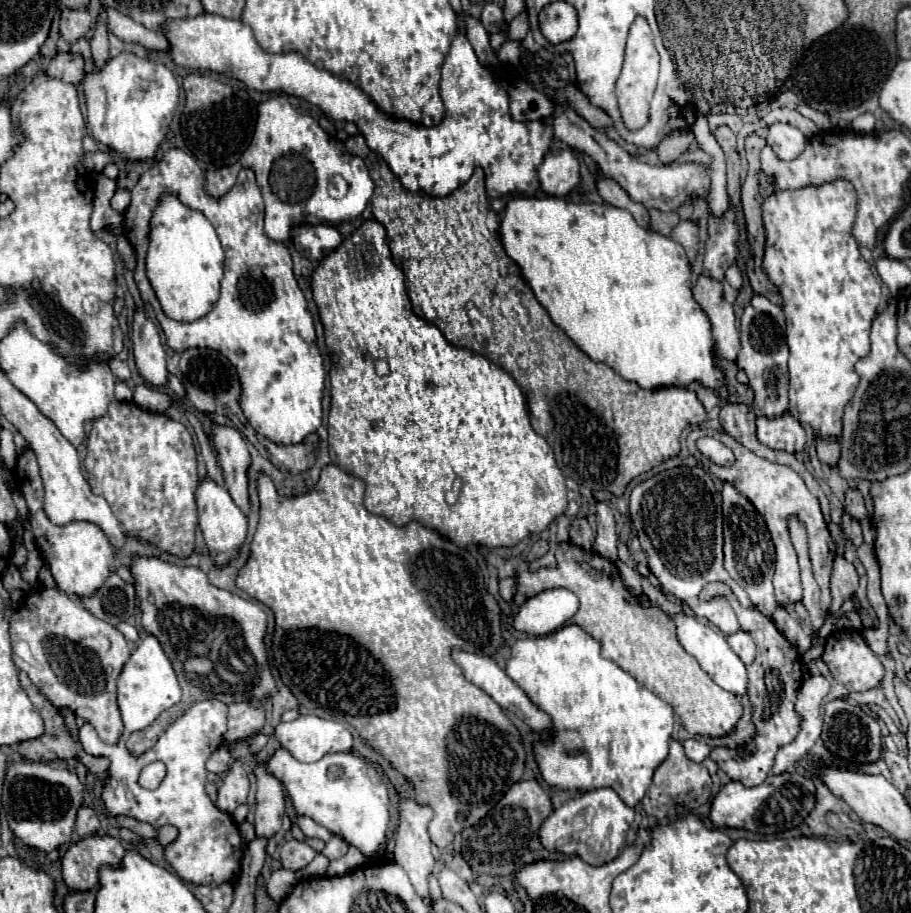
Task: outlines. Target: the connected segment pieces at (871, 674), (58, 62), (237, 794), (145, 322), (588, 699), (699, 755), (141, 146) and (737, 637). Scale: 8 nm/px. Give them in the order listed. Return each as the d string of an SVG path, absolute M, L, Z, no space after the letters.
M838 629L834 631L824 645L822 661L828 665L832 677L842 683L848 691L868 691L872 687L878 687L884 677L884 667L878 659L878 655L868 647L860 631L854 629Z
M58 53L50 61L50 65L46 69L46 75L52 77L52 79L60 79L64 83L70 83L70 85L78 85L84 77L82 67L84 67L84 59L80 55Z
M236 763L224 777L220 789L218 789L218 801L216 801L216 807L224 813L234 813L234 809L242 803L246 803L246 797L248 797L248 789L250 789L250 783L248 783L248 773L242 769L240 763Z
M136 311L132 323L132 343L134 343L134 359L140 377L152 387L168 385L168 369L166 369L166 353L160 343L158 329L144 315L144 311Z
M566 625L542 637L518 639L506 665L506 675L554 721L556 735L552 743L536 745L536 761L548 785L558 789L612 787L626 805L634 807L652 783L656 767L668 757L668 745L674 729L674 711L660 697L642 687L632 675L620 669L612 659L600 655L602 643L580 625Z
M686 739L682 743L682 747L684 747L686 757L696 761L696 763L702 763L706 759L706 755L710 753L710 747L706 743L702 743L702 741L696 741L696 739Z
M124 51L112 57L100 73L86 75L82 89L88 107L88 127L100 145L112 149L120 159L130 163L156 157L180 101L180 87L166 65Z
M738 631L738 633L730 635L728 637L728 645L744 661L744 665L750 665L754 661L754 657L756 657L756 645L754 645L754 639L746 631Z

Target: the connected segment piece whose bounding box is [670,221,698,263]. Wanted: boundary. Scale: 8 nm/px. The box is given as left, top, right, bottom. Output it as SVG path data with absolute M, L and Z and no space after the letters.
M680 221L672 229L670 237L674 241L678 241L686 249L686 255L688 255L688 259L692 263L694 257L696 257L696 251L698 251L698 227L692 221Z

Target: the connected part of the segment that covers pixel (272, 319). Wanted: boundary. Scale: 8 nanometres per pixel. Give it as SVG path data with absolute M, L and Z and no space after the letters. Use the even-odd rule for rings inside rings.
M170 149L140 177L130 193L132 203L124 211L124 235L138 259L134 281L142 299L152 305L168 347L178 353L192 347L222 353L238 373L242 387L240 407L248 423L256 433L268 437L276 445L298 445L306 435L316 433L322 425L326 377L316 343L314 319L308 311L306 297L294 279L292 257L286 245L268 239L264 233L264 203L252 171L240 171L236 185L226 195L212 197L204 191L204 171L196 161L182 149ZM162 191L172 191L184 205L202 211L216 227L226 251L220 299L208 315L192 323L180 323L162 313L144 269L148 223L152 207L156 207Z

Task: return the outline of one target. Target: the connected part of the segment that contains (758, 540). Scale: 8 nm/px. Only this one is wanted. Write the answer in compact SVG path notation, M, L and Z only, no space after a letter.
M724 483L722 499L724 499L722 511L724 511L724 565L726 565L726 571L732 575L732 579L736 583L740 583L746 589L754 607L762 615L772 617L778 603L774 599L774 587L772 587L774 543L770 539L768 527L766 527L762 515L754 509L754 505L742 493L732 489L730 483Z

